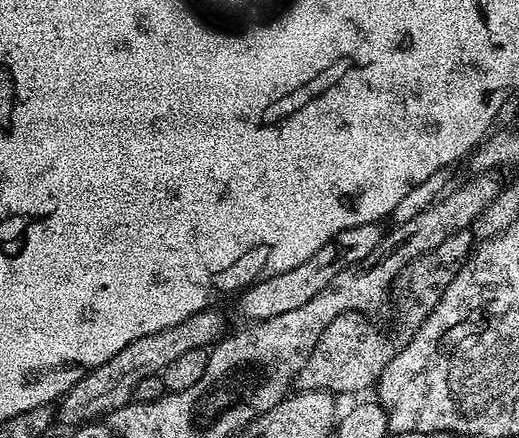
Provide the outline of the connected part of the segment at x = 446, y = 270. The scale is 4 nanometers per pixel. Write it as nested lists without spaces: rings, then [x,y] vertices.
[[[465,230],[446,238],[442,246],[434,246],[426,254],[414,258],[398,273],[392,282],[391,299],[396,304],[396,337],[391,340],[384,332],[375,328],[373,321],[359,312],[347,312],[330,326],[318,338],[310,358],[298,375],[294,384],[301,392],[306,390],[322,390],[333,394],[340,392],[364,392],[373,387],[380,379],[382,370],[394,358],[397,351],[410,342],[410,338],[426,322],[426,318],[438,306],[442,294],[446,294],[446,286],[454,282],[458,270],[467,260],[469,252],[474,247],[473,233]]]

